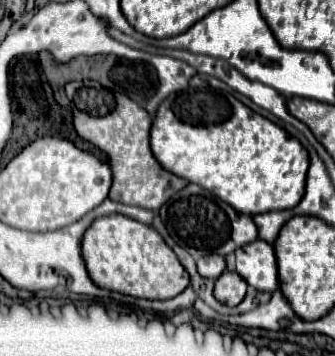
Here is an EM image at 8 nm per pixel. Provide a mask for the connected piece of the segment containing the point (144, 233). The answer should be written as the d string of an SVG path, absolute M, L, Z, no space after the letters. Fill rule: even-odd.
M124 215L96 219L82 237L82 257L90 279L108 291L164 301L176 297L188 287L188 273L154 227L142 225Z

